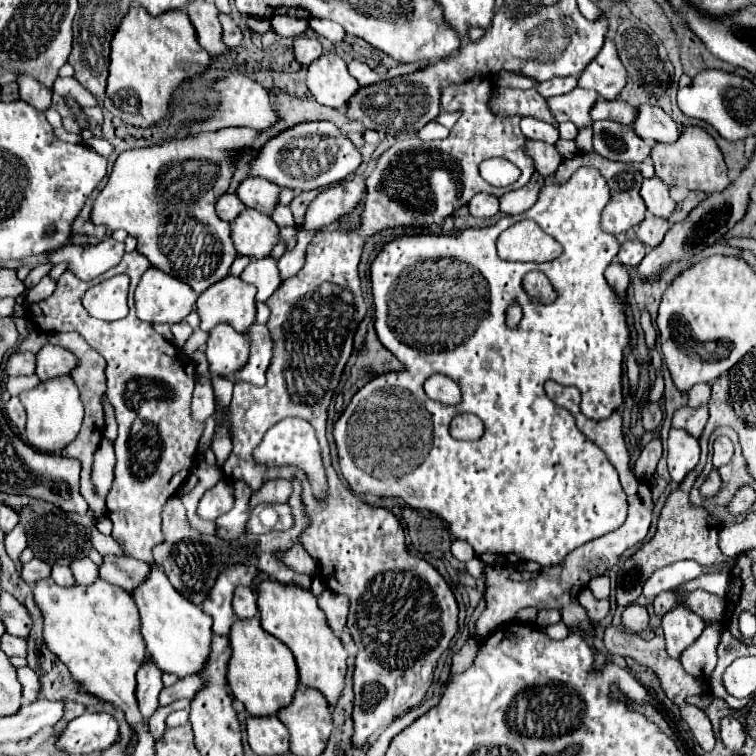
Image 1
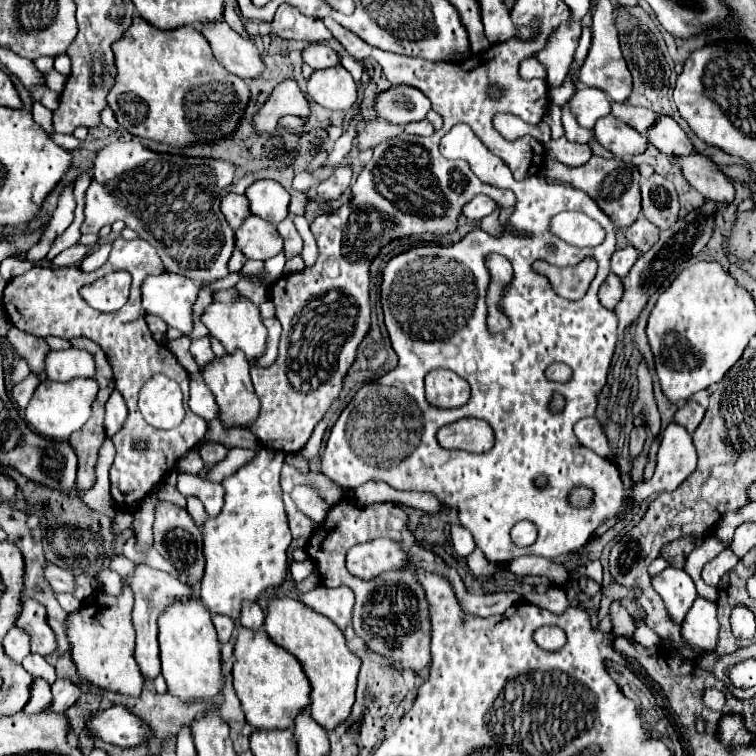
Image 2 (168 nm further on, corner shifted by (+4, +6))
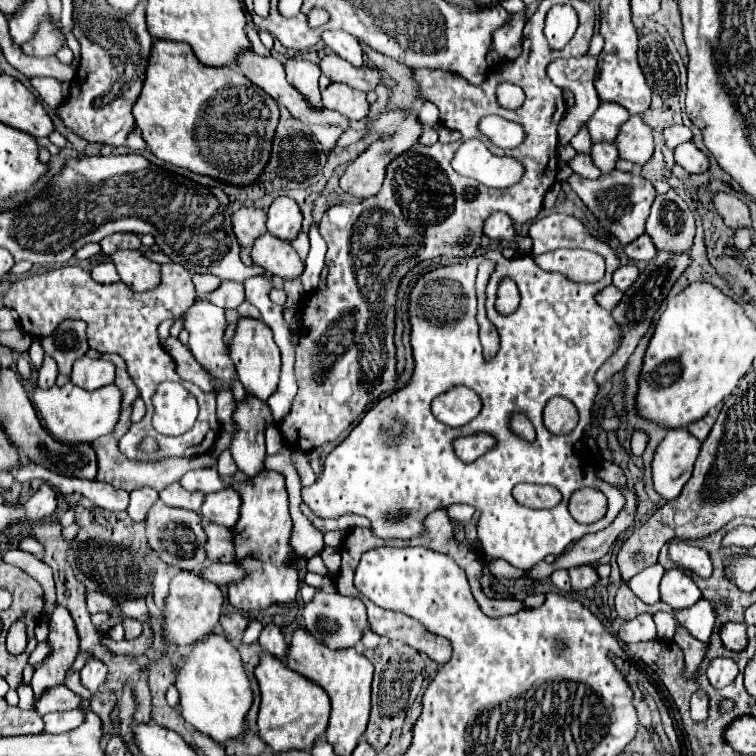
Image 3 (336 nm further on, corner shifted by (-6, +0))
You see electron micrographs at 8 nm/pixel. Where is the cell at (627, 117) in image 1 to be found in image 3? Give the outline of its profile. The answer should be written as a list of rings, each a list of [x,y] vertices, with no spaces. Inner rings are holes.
[[[672,125],[662,131],[662,141],[666,143],[668,149],[676,149],[680,143],[690,139],[692,139],[692,131],[686,125]]]

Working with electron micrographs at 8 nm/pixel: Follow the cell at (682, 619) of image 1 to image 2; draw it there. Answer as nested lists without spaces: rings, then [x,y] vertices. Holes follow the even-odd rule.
[[[666,567],[662,573],[652,577],[652,587],[664,599],[670,617],[680,623],[682,617],[686,617],[686,613],[690,611],[690,605],[696,597],[696,589],[690,575],[682,569]]]

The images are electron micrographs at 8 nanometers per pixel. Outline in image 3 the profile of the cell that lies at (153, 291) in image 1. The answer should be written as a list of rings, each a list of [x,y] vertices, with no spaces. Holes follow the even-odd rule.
[[[196,297],[192,307],[188,307],[188,311],[184,311],[182,315],[184,321],[184,329],[190,333],[190,351],[196,357],[196,361],[210,371],[212,377],[216,377],[220,381],[222,387],[230,387],[232,379],[236,377],[236,369],[232,359],[228,357],[228,349],[222,341],[224,329],[226,329],[226,319],[224,319],[224,309],[212,305],[208,299],[204,297]],[[216,361],[216,363],[214,363]]]

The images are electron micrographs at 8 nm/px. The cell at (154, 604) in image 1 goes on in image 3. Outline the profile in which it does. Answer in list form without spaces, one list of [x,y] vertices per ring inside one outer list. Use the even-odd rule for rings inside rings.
[[[216,631],[194,643],[194,649],[176,673],[174,685],[180,693],[180,713],[196,731],[212,737],[218,743],[242,735],[242,721],[252,705],[252,691],[242,669],[238,649],[226,639],[224,633]]]

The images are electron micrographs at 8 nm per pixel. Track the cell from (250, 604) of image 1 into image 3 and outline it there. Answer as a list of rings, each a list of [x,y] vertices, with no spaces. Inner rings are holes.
[[[268,623],[268,625],[262,629],[258,641],[260,641],[260,645],[262,645],[264,651],[276,655],[278,659],[284,659],[286,649],[288,649],[288,643],[284,641],[284,635],[282,635],[282,631],[280,631],[278,625]]]

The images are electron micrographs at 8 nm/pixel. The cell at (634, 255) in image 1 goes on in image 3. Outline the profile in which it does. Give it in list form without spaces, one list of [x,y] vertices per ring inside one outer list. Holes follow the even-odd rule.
[[[622,265],[622,267],[618,267],[616,271],[614,271],[614,285],[620,289],[620,291],[626,291],[636,279],[638,279],[638,267],[636,265]]]

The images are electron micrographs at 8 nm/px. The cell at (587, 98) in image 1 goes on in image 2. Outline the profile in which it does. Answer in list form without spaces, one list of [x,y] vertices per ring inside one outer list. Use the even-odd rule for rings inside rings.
[[[584,85],[570,99],[570,107],[572,107],[572,113],[574,113],[580,127],[594,129],[596,119],[610,113],[610,99],[606,97],[604,91]]]

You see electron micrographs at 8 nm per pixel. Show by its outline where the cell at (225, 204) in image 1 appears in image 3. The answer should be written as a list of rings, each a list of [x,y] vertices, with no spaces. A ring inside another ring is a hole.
[[[242,207],[232,215],[232,227],[242,247],[252,247],[254,239],[266,233],[266,211]]]

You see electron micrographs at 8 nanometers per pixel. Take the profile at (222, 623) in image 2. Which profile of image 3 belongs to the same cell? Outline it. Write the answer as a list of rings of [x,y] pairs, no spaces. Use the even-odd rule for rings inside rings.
[[[232,611],[232,613],[224,613],[220,617],[220,625],[222,625],[222,631],[224,635],[230,639],[230,641],[238,641],[242,637],[242,633],[246,631],[248,627],[248,617],[240,611]]]

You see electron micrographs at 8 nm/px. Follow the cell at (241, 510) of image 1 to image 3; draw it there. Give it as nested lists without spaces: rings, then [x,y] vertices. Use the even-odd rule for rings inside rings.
[[[194,469],[188,471],[180,483],[188,491],[199,491],[203,494],[213,493],[220,487],[236,489],[242,499],[240,519],[232,527],[234,541],[234,563],[240,565],[246,575],[240,581],[228,583],[228,601],[234,609],[252,613],[268,609],[274,603],[292,603],[298,595],[298,569],[294,549],[290,545],[292,535],[292,517],[288,511],[288,493],[284,485],[284,475],[278,471],[264,469],[264,475],[256,479],[246,479],[244,483],[224,483],[214,469]]]

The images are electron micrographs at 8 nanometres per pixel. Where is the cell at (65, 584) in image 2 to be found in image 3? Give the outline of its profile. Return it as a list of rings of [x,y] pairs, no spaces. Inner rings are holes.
[[[86,591],[86,605],[88,605],[88,611],[90,613],[98,613],[98,611],[110,613],[112,607],[114,607],[114,601],[108,595],[104,595],[104,593]]]

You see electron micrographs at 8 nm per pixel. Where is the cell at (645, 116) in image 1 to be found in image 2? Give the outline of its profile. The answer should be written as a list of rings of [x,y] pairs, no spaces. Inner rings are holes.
[[[660,115],[658,125],[654,125],[654,129],[650,129],[650,133],[646,135],[648,141],[668,157],[684,157],[694,151],[694,145],[690,143],[688,135],[672,117]]]

